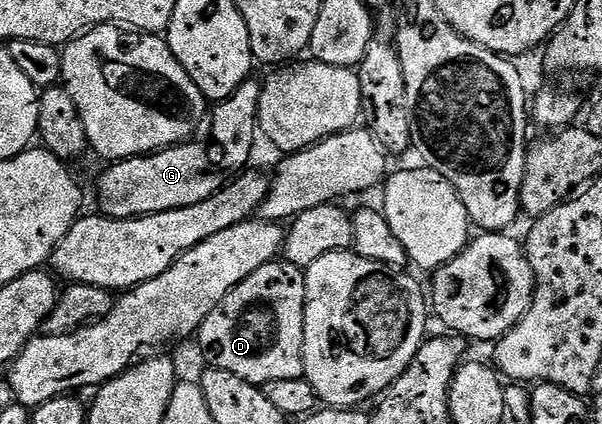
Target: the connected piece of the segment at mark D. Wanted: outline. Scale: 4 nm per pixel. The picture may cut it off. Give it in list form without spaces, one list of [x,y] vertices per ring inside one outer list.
[[[288,261],[264,263],[251,277],[247,277],[203,321],[197,332],[196,342],[201,342],[201,351],[210,368],[218,367],[227,373],[235,373],[248,383],[263,385],[267,381],[291,381],[304,376],[303,329],[305,328],[305,272]]]

